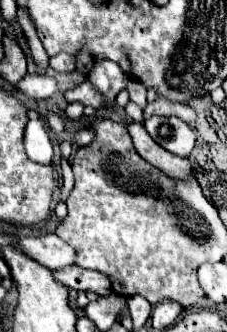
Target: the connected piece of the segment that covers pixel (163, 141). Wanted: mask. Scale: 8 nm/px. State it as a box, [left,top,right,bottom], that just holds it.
[145,117,195,157]

